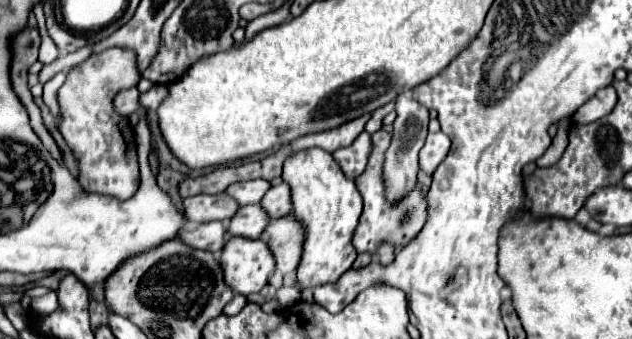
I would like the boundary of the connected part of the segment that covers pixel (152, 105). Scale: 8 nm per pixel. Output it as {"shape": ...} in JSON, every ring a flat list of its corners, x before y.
{"shape":[[153,85,149,91,141,93,139,101,147,111,155,111,159,107,159,103,163,101,163,97,167,95,165,87,161,85]]}

